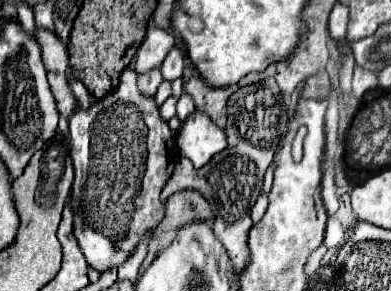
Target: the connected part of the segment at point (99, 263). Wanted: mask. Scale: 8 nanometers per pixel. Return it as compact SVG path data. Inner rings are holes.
M128 65L120 73L118 85L104 99L90 95L88 109L82 109L78 103L70 115L70 157L76 175L70 193L74 211L74 235L88 265L98 273L106 273L124 265L138 243L154 231L166 211L166 203L160 199L160 193L172 177L176 163L180 161L174 137L176 133L160 117L160 109L154 97L142 95L136 81L138 73L132 65Z

